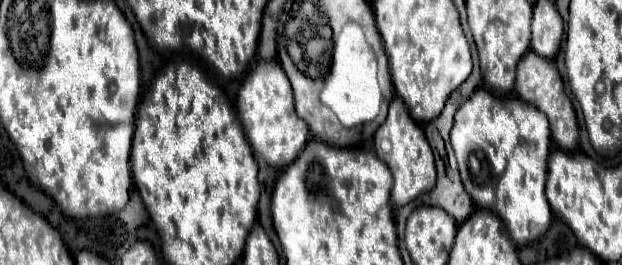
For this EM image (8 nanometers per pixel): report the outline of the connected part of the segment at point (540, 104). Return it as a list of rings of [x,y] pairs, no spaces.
[[[527,52],[519,64],[517,64],[517,80],[515,80],[515,90],[519,94],[521,100],[537,106],[541,112],[545,112],[545,116],[549,118],[551,124],[551,136],[553,142],[557,144],[559,150],[565,152],[573,152],[577,150],[577,142],[579,142],[579,128],[577,128],[577,118],[575,118],[575,110],[573,104],[569,100],[569,96],[565,94],[565,84],[557,72],[557,68],[553,66],[553,62],[549,58],[541,58],[539,54]]]

